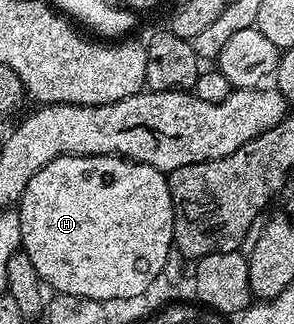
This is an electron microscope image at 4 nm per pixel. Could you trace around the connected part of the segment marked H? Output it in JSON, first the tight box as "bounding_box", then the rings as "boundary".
{"bounding_box":[18,156,176,302],"boundary":[[[59,156],[58,159],[42,166],[38,174],[34,174],[34,178],[30,178],[26,190],[18,201],[22,250],[37,268],[41,281],[47,287],[49,284],[50,287],[56,288],[52,290],[57,293],[65,292],[101,302],[112,298],[132,298],[134,295],[140,295],[152,288],[151,284],[155,282],[156,275],[164,272],[164,264],[167,262],[170,245],[173,243],[172,227],[176,212],[171,206],[165,207],[165,212],[148,212],[152,208],[152,199],[155,196],[162,198],[168,196],[168,178],[165,173],[150,170],[147,164],[138,164],[123,156]]]}

